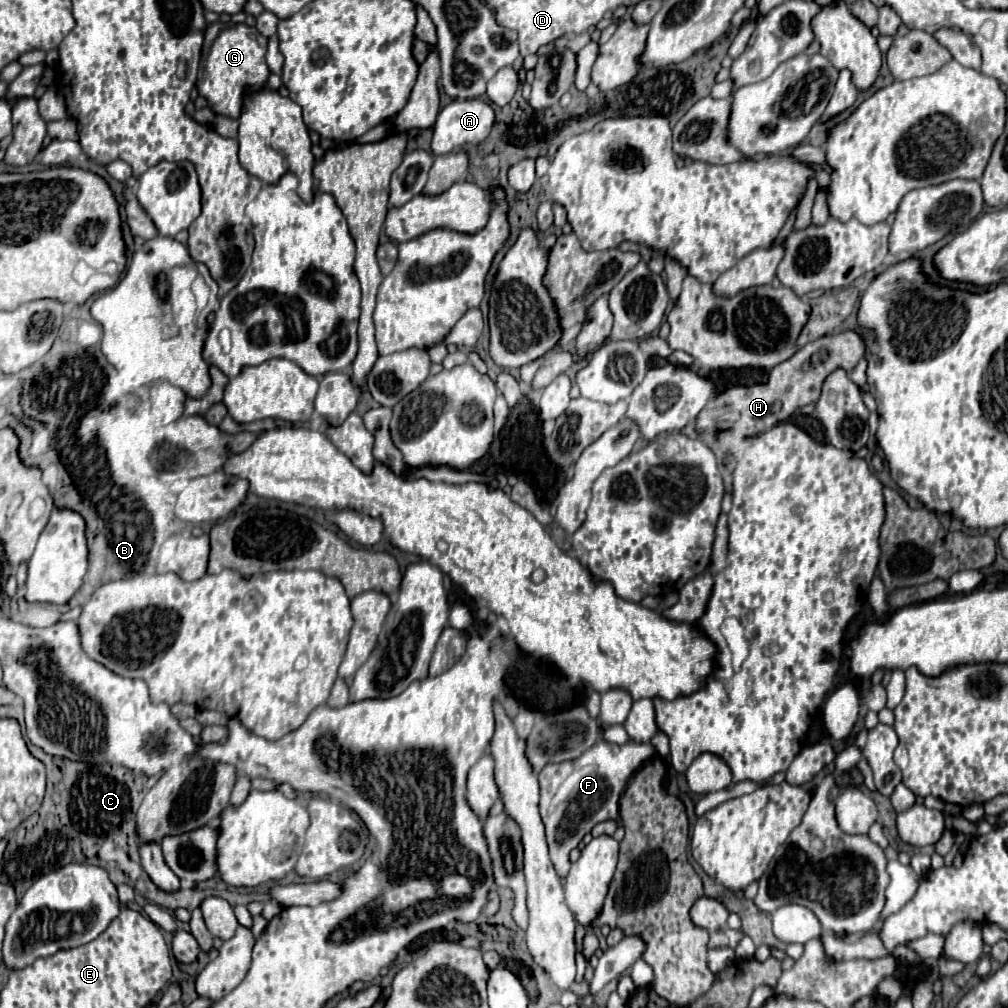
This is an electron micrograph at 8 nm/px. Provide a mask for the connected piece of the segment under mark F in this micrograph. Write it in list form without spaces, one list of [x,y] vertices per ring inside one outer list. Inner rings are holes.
[[[600,740],[580,758],[560,764],[548,764],[546,770],[552,770],[552,778],[548,778],[548,790],[542,790],[540,798],[540,814],[546,826],[546,840],[550,848],[552,864],[558,876],[566,876],[570,870],[568,854],[574,850],[586,832],[592,830],[594,824],[602,820],[618,818],[618,800],[622,790],[626,788],[630,776],[652,756],[656,754],[652,744],[642,744],[628,740],[626,744],[610,744]],[[556,786],[556,788],[554,788]],[[560,800],[560,802],[554,802]]]

